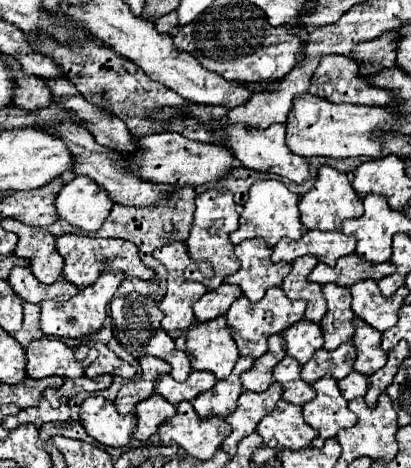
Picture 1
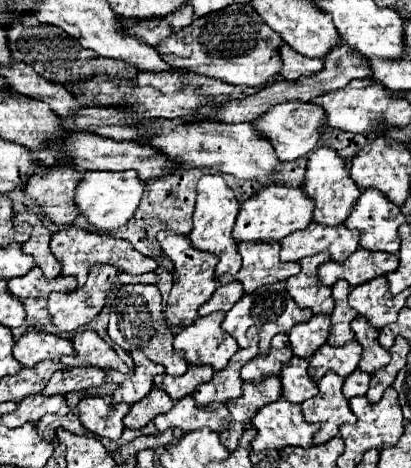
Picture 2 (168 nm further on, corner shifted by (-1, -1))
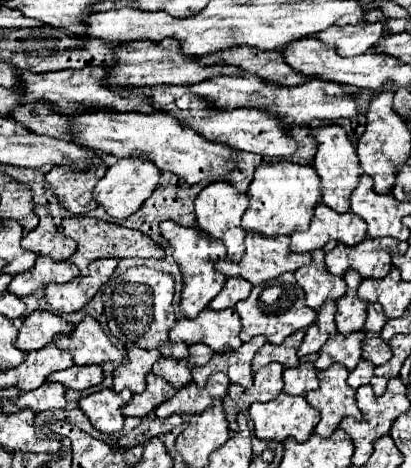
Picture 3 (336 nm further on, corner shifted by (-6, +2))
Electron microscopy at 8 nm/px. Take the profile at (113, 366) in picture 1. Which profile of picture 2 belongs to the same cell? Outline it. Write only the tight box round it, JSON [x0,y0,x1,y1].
[62,330,130,372]

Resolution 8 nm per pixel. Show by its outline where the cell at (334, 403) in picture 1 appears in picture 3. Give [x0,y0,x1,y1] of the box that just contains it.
[305,363,361,437]

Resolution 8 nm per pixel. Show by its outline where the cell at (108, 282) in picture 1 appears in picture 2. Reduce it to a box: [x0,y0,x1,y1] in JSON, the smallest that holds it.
[48,264,118,332]

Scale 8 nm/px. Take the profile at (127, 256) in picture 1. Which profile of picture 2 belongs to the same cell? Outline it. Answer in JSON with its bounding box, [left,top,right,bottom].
[50,226,158,286]

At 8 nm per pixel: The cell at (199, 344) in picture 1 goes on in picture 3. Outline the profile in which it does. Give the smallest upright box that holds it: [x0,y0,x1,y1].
[169,309,241,353]

